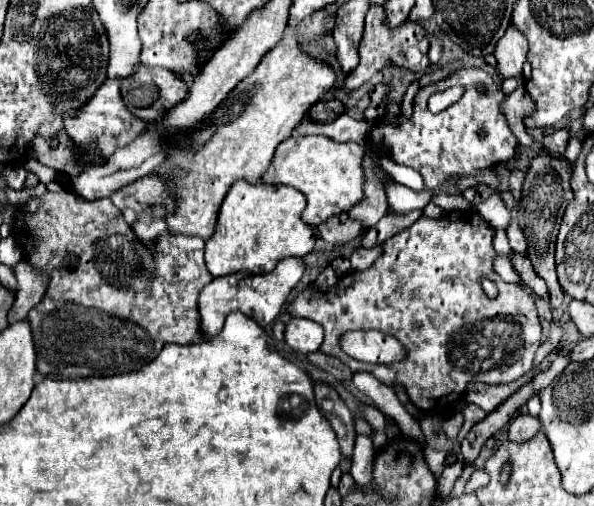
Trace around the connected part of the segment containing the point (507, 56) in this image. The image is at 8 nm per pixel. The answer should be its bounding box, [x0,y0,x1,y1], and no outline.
[494,27,528,77]

